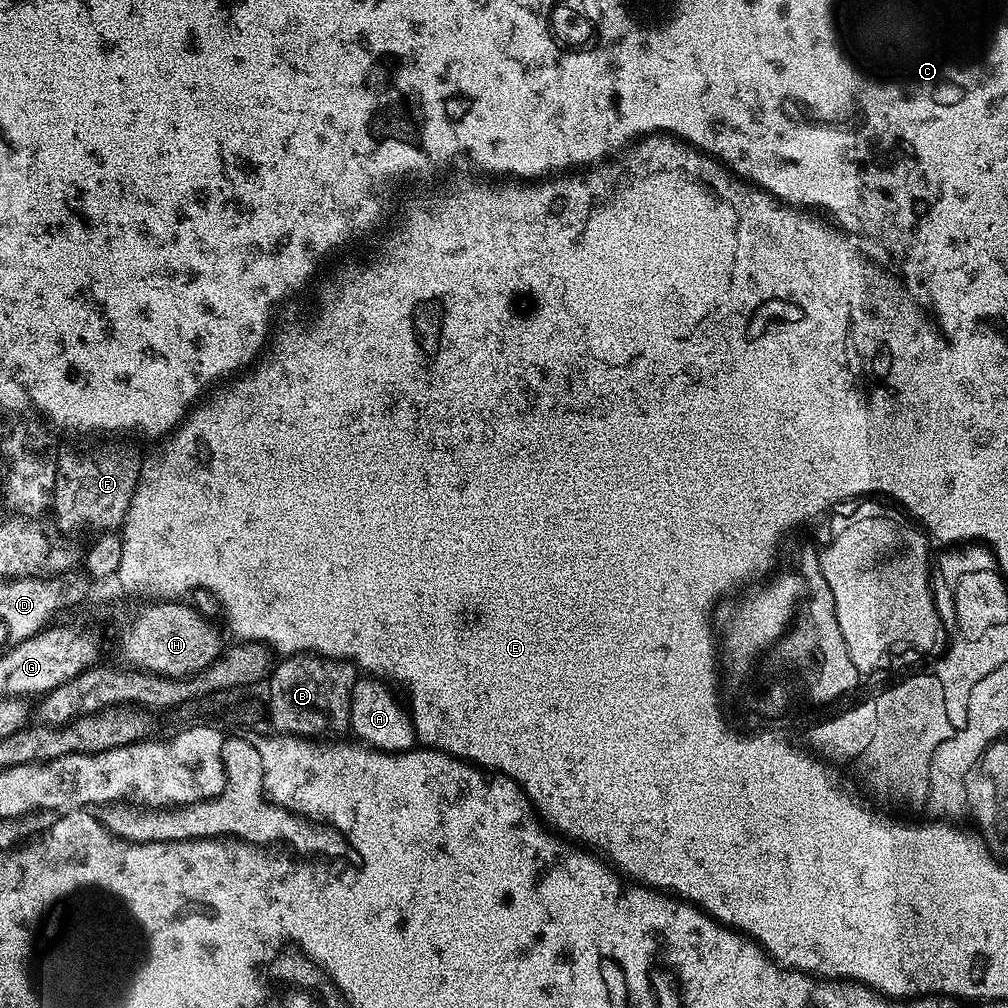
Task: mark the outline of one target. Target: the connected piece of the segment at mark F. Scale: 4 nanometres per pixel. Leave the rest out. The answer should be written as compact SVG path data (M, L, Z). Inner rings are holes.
M108 444L89 452L61 451L50 505L57 526L64 532L80 532L83 528L119 529L140 481L141 463L142 452L132 444Z

